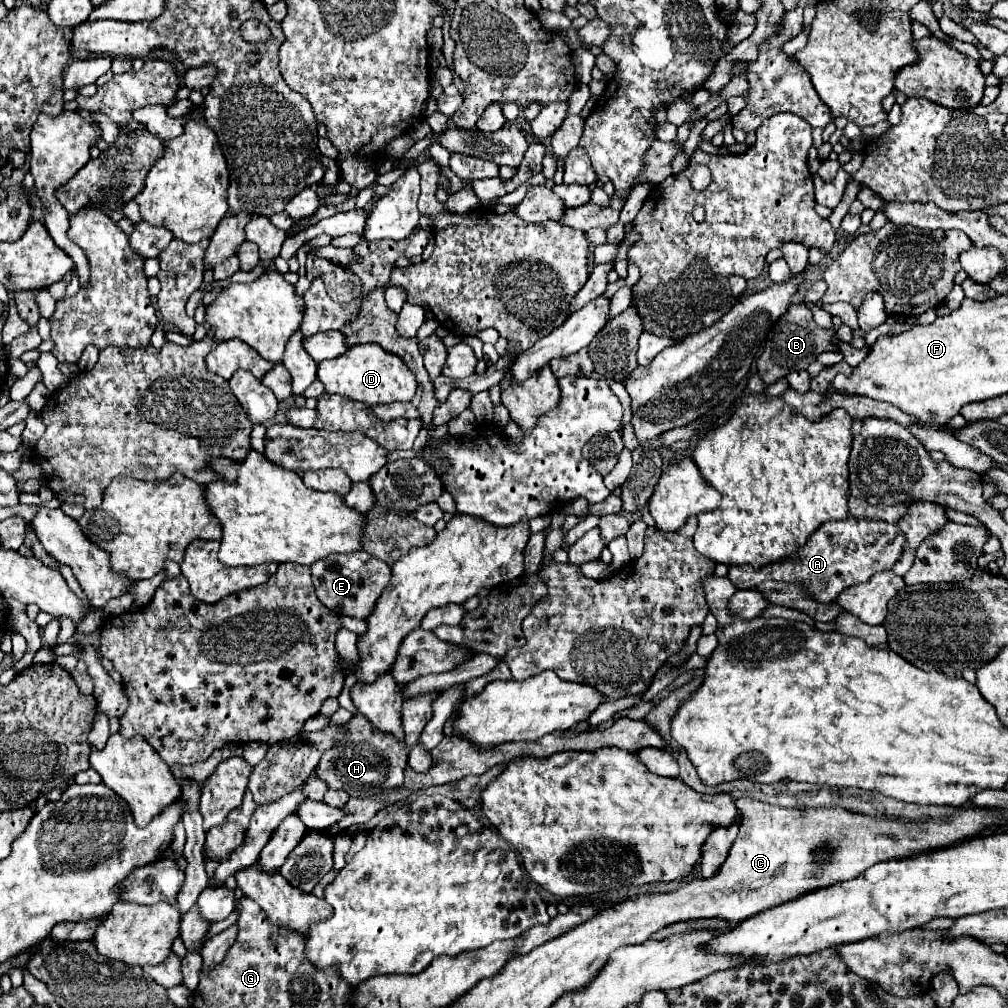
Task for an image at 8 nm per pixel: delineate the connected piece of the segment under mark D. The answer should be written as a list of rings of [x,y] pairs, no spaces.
[[[376,343],[350,347],[344,355],[318,363],[318,379],[324,383],[328,393],[338,393],[370,407],[378,403],[412,401],[418,387],[416,377],[410,373],[408,365],[398,355],[384,351]]]

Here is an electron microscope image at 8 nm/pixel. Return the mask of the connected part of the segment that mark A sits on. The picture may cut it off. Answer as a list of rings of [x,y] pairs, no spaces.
[[[846,517],[842,521],[826,521],[820,525],[810,541],[798,549],[796,559],[788,557],[786,561],[766,565],[762,569],[752,569],[750,565],[732,565],[728,571],[728,579],[734,583],[736,589],[752,589],[760,581],[774,579],[784,583],[798,583],[802,585],[804,593],[812,595],[818,603],[832,603],[844,589],[852,587],[854,583],[868,581],[874,573],[892,569],[904,549],[904,535],[896,525],[886,521],[870,521],[870,519],[856,519]]]

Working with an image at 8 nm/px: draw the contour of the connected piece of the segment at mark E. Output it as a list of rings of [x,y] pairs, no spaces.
[[[366,551],[346,553],[346,555],[330,555],[312,565],[312,579],[316,587],[316,595],[328,609],[338,615],[348,615],[356,619],[366,619],[386,585],[390,583],[390,567],[378,557],[368,555]]]

